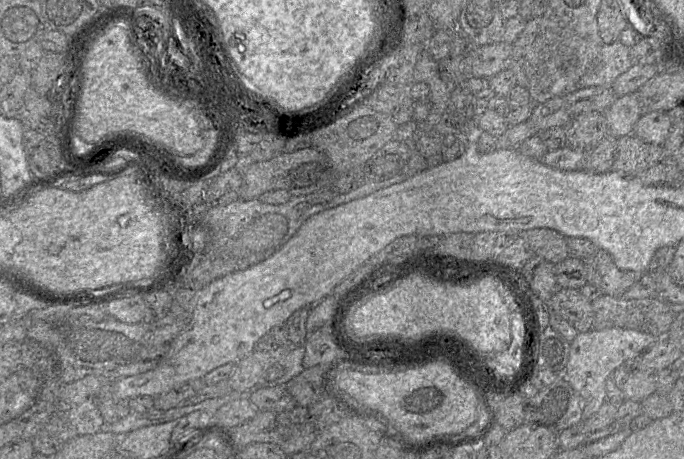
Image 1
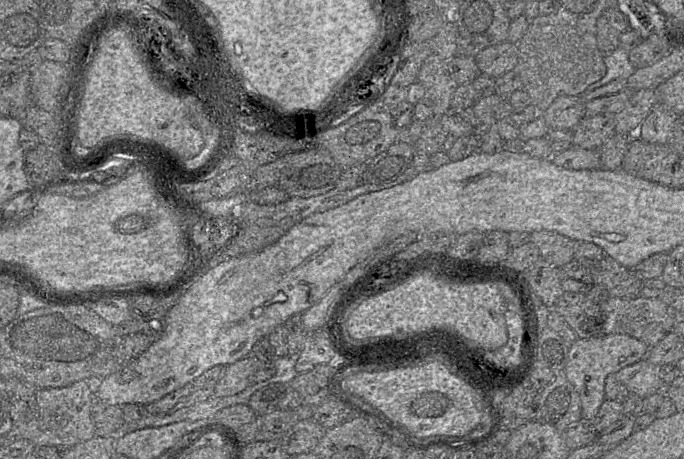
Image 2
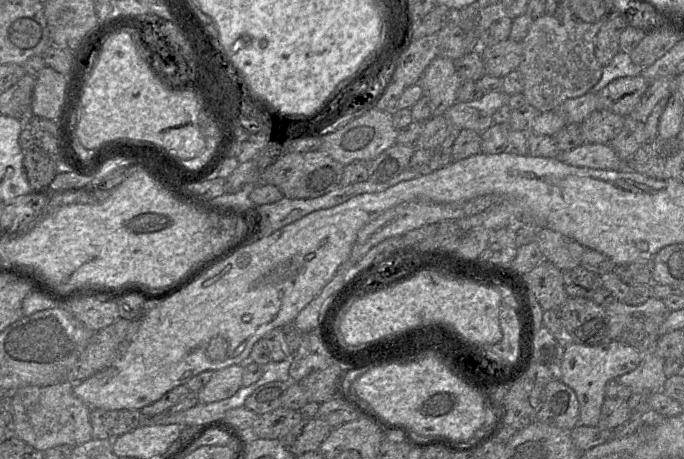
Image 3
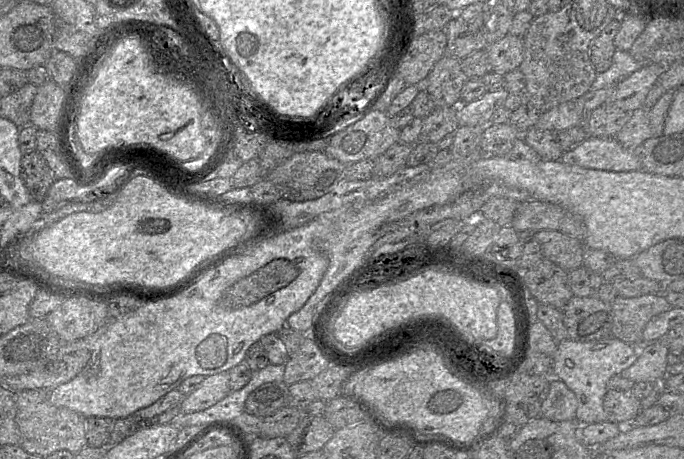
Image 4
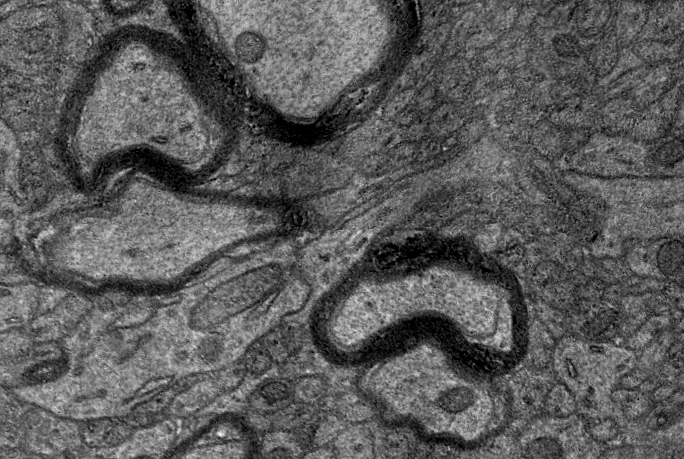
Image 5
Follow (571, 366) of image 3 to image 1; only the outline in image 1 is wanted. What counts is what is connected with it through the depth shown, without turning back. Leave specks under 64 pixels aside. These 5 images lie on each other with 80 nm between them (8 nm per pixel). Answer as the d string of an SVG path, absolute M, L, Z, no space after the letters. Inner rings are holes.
M622 328L592 329L578 333L570 343L569 360L563 377L578 394L584 418L590 418L606 402L606 382L622 365L635 361L659 338L640 331Z

